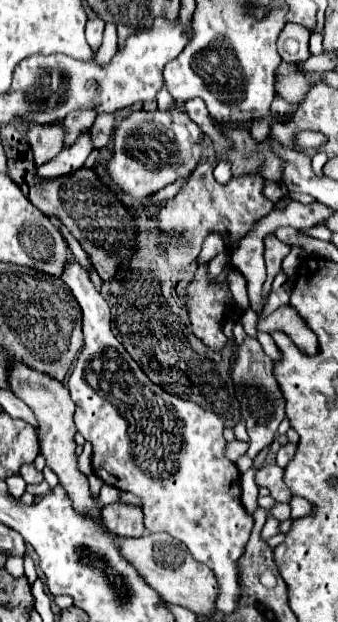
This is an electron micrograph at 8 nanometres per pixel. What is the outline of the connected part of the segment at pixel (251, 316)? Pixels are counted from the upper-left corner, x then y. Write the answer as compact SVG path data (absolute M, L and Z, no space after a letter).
M248 307L246 311L244 311L244 315L240 317L240 321L244 323L244 327L246 327L246 333L250 335L250 337L256 337L256 333L258 333L258 315Z

